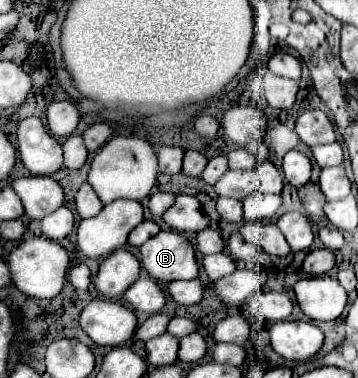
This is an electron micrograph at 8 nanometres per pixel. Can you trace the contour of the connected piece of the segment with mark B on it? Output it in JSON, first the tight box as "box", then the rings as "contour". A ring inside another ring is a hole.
{"box":[139,231,199,283],"contour":[[[159,231],[155,237],[145,241],[139,251],[145,271],[161,283],[195,279],[199,273],[195,249],[177,231]]]}

